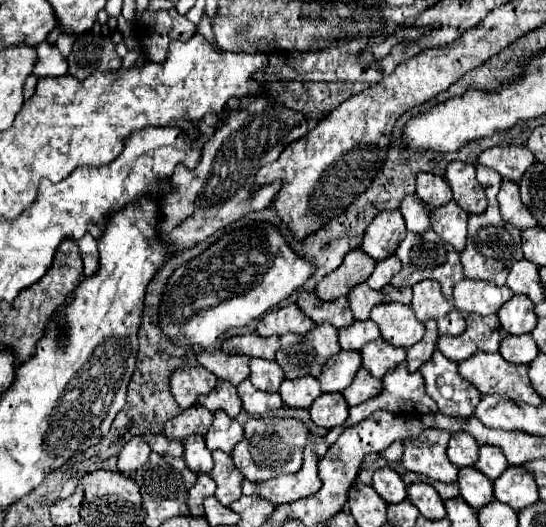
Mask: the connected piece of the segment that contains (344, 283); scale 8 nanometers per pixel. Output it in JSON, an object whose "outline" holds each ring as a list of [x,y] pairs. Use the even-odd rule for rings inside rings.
{"outline":[[[352,249],[346,257],[344,263],[328,273],[318,285],[316,285],[316,295],[322,301],[334,301],[338,297],[348,297],[348,291],[352,291],[356,285],[364,283],[376,267],[376,261],[362,253],[360,249]]]}

